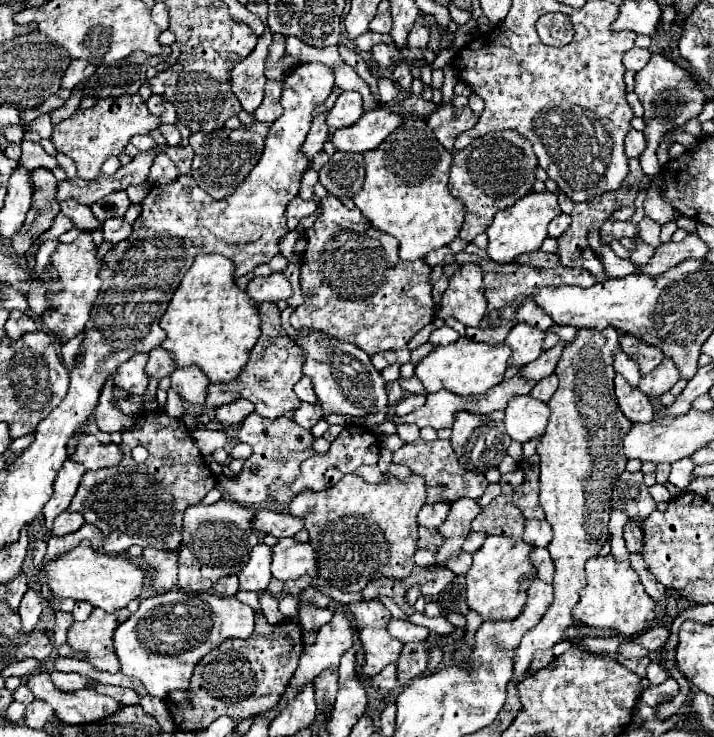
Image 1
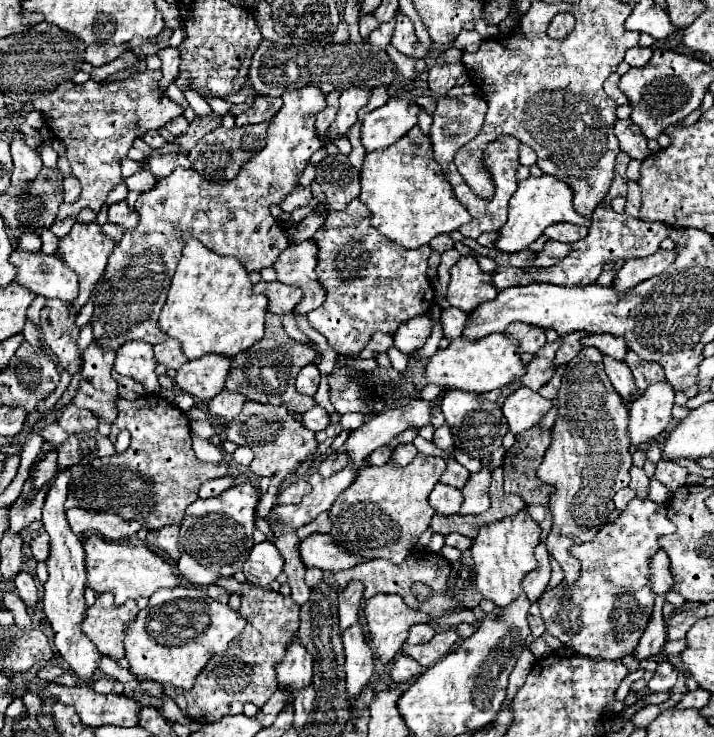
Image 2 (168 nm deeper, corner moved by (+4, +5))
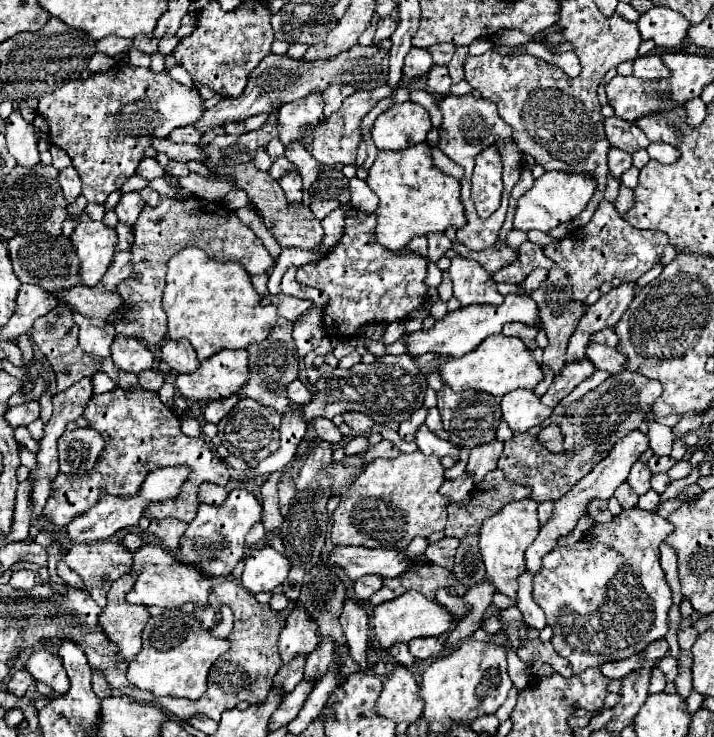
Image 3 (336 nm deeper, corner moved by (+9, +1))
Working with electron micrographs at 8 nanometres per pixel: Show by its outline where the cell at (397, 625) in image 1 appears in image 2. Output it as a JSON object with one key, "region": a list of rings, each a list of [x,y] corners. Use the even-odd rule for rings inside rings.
{"region":[[[417,623],[409,629],[409,637],[407,637],[407,643],[427,643],[431,641],[431,637],[435,635],[435,629],[429,625],[429,623]]]}

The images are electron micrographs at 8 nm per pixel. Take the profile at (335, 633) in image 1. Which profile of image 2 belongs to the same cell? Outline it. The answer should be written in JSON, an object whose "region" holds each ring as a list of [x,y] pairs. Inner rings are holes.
{"region":[[[349,583],[347,589],[339,593],[339,629],[341,633],[357,623],[357,611],[361,603],[361,583]]]}

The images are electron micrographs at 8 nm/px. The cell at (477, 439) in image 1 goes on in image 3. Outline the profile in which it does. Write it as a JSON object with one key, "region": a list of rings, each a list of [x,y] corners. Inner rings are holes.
{"region":[[[442,385],[438,391],[438,409],[444,421],[444,429],[450,435],[450,441],[458,447],[474,449],[478,443],[490,443],[490,439],[496,439],[496,429],[502,421],[500,403],[494,395],[484,391],[450,391],[448,385]]]}

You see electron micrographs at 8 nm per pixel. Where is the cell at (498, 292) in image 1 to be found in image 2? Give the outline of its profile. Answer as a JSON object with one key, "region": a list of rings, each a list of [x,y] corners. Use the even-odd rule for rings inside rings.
{"region":[[[611,205],[597,207],[591,215],[591,227],[585,239],[577,241],[571,249],[571,253],[553,267],[497,267],[497,271],[491,273],[491,281],[495,283],[497,291],[503,291],[511,285],[527,285],[535,281],[553,283],[553,285],[591,285],[597,281],[601,267],[607,261],[615,261],[619,257],[631,259],[631,257],[647,257],[653,255],[659,249],[659,243],[669,235],[669,227],[665,223],[651,223],[643,219],[635,219],[627,213],[617,215]]]}

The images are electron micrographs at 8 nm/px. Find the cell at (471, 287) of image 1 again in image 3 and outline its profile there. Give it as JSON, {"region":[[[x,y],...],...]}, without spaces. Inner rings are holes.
{"region":[[[454,257],[448,273],[454,283],[454,297],[462,305],[474,305],[474,303],[498,305],[502,303],[504,297],[498,293],[490,273],[486,273],[480,263],[466,259],[466,257]]]}

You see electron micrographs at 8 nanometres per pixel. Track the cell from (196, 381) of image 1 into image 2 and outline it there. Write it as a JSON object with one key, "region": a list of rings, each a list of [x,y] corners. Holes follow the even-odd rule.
{"region":[[[203,355],[201,359],[191,359],[181,365],[181,369],[177,369],[175,383],[183,393],[189,393],[199,401],[211,399],[223,391],[229,367],[231,361],[221,355]]]}

